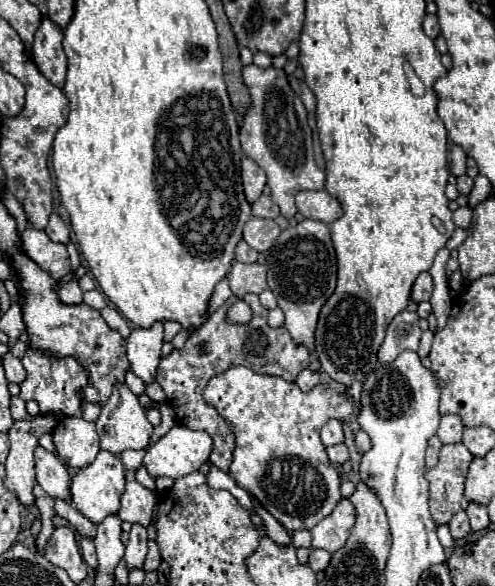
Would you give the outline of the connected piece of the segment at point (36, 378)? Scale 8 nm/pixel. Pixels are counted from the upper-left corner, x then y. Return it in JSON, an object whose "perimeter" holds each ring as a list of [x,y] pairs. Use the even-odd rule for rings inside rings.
{"perimeter":[[[27,350],[23,356],[23,366],[27,370],[27,380],[21,384],[21,398],[37,400],[43,414],[47,412],[63,412],[65,416],[81,416],[81,398],[79,392],[83,386],[87,386],[87,372],[81,368],[81,364],[75,358],[53,358],[39,350]]]}

